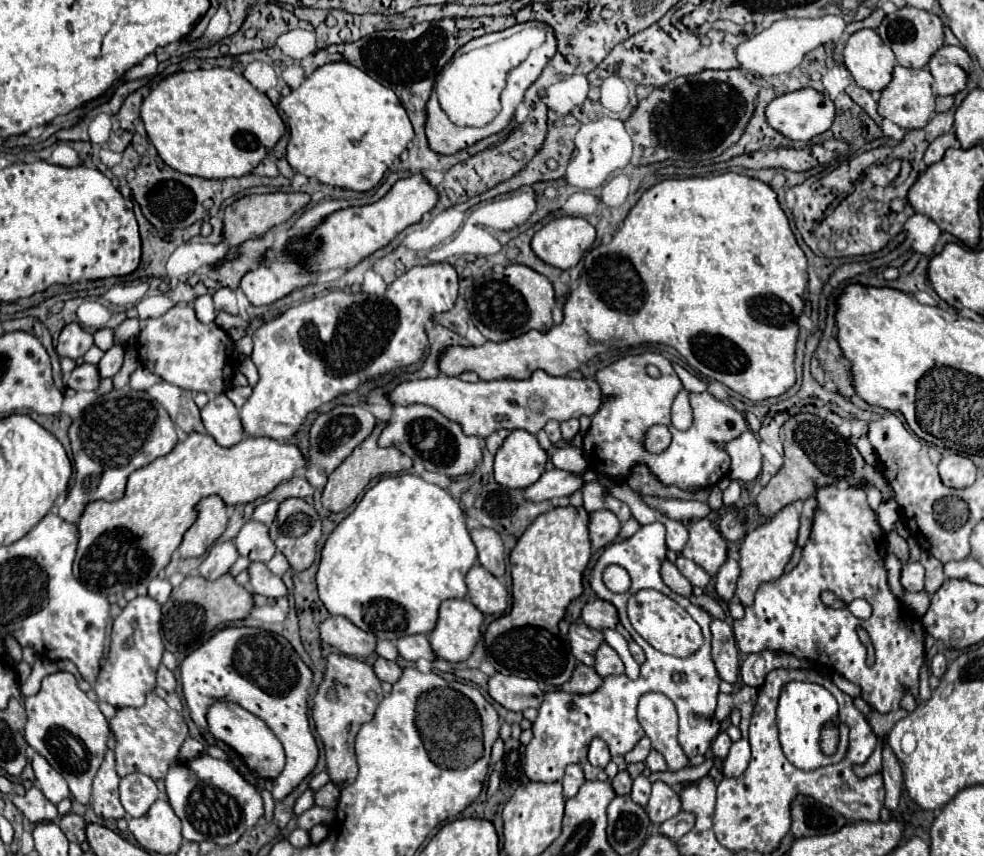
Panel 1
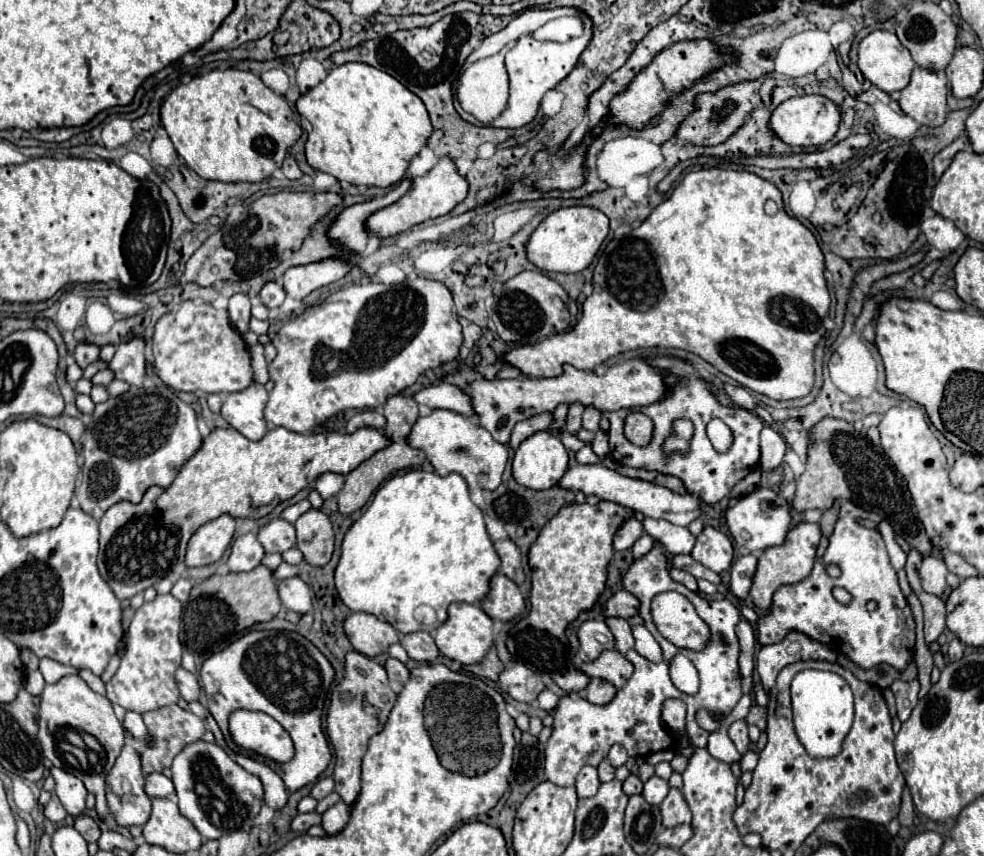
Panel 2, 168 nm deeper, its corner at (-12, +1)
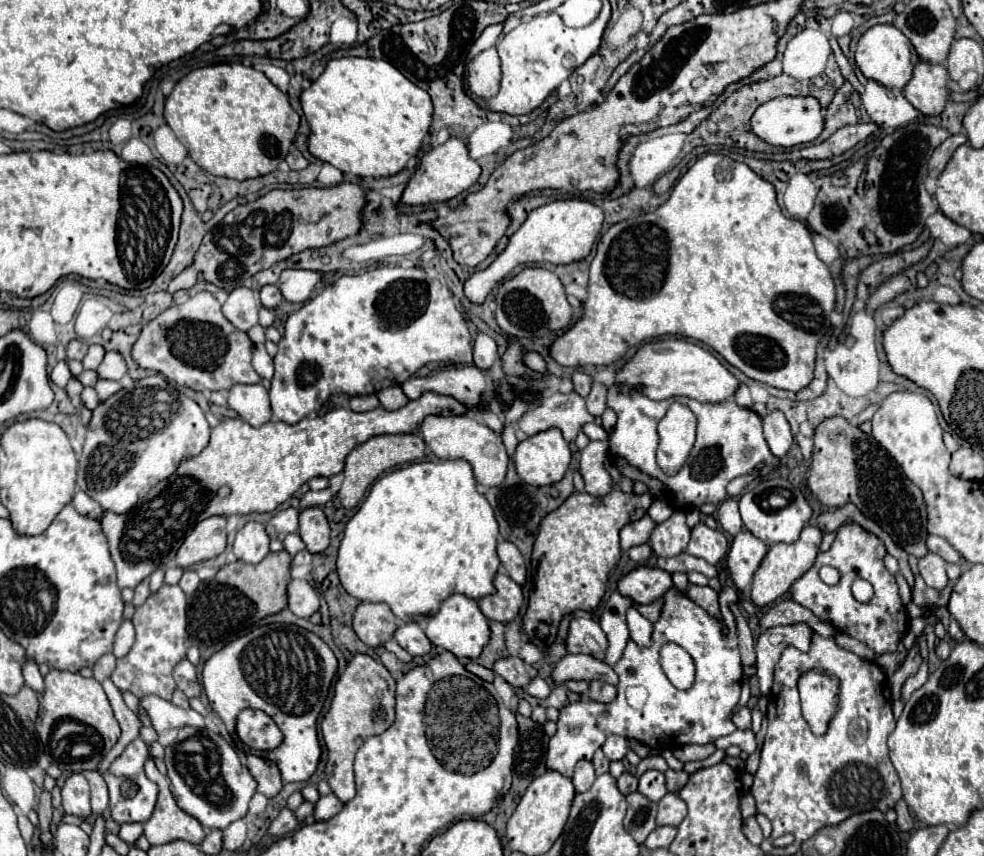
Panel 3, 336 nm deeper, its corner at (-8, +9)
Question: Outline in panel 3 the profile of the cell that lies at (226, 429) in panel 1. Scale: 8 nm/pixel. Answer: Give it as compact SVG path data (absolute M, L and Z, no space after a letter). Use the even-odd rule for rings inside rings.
M235 385L229 389L229 407L239 413L253 427L261 427L263 423L271 421L271 405L267 389L257 385Z

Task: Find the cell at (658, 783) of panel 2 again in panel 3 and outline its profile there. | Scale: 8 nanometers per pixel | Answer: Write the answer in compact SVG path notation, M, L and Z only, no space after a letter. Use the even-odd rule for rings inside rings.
M645 771L639 777L639 793L651 801L659 801L667 793L665 775L661 771Z

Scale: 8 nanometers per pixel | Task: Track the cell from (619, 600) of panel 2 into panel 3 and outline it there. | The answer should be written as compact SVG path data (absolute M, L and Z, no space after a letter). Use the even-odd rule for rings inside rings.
M637 567L619 581L619 591L635 603L653 603L673 587L671 575L659 567Z

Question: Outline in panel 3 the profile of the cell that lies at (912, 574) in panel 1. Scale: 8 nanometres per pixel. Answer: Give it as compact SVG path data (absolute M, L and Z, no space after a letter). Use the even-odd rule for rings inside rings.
M927 553L925 557L919 559L919 573L923 581L933 589L943 589L947 585L949 579L945 573L945 567L947 567L947 561L935 553Z

